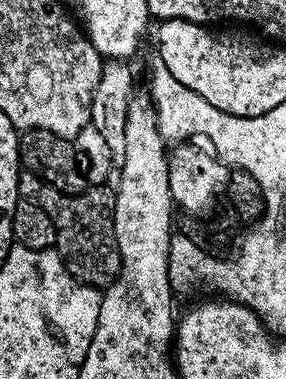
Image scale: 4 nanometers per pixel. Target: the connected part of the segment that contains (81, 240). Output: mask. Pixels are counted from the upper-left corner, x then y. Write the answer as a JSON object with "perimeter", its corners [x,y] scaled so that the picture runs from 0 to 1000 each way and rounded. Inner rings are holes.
{"perimeter":[[[77,451],[56,467],[56,509],[73,528],[126,536],[126,546],[154,546],[154,557],[168,557],[168,578],[182,578],[196,599],[199,665],[213,668],[248,702],[276,699],[294,718],[315,720],[294,731],[297,749],[367,757],[395,747],[427,702],[399,596],[406,525],[395,496],[315,488],[283,509],[234,515],[161,478],[143,478],[126,459]]]}

